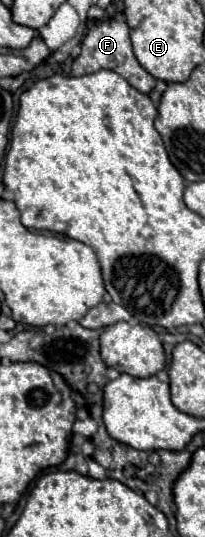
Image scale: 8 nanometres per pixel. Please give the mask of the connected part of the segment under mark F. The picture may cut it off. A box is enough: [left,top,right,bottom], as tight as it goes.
[73,19,155,93]

